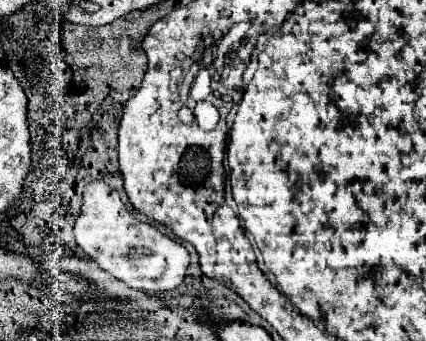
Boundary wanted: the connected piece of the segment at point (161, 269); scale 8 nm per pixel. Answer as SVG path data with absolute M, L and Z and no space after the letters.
M101 180L85 186L81 214L75 222L75 240L79 248L103 270L143 292L177 288L189 266L189 252L183 244L173 242L155 226L133 218L133 214L123 206L119 194Z

